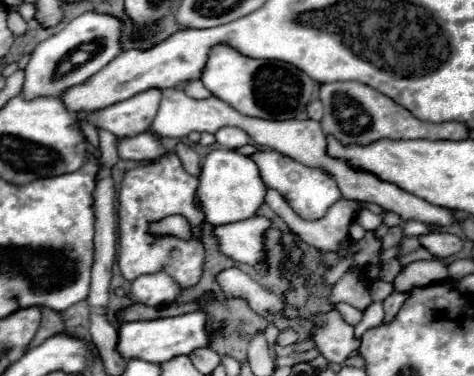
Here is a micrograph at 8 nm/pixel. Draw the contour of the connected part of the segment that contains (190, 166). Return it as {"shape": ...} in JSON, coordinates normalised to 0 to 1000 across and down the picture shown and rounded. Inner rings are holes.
{"shape":[[[380,380],[367,402],[371,402],[371,407],[376,407],[376,418],[384,423],[388,449],[392,449],[401,465],[418,471],[418,465],[422,465],[422,423],[418,423],[414,402],[409,402],[405,391],[397,391],[397,386],[384,386],[384,380]]]}

